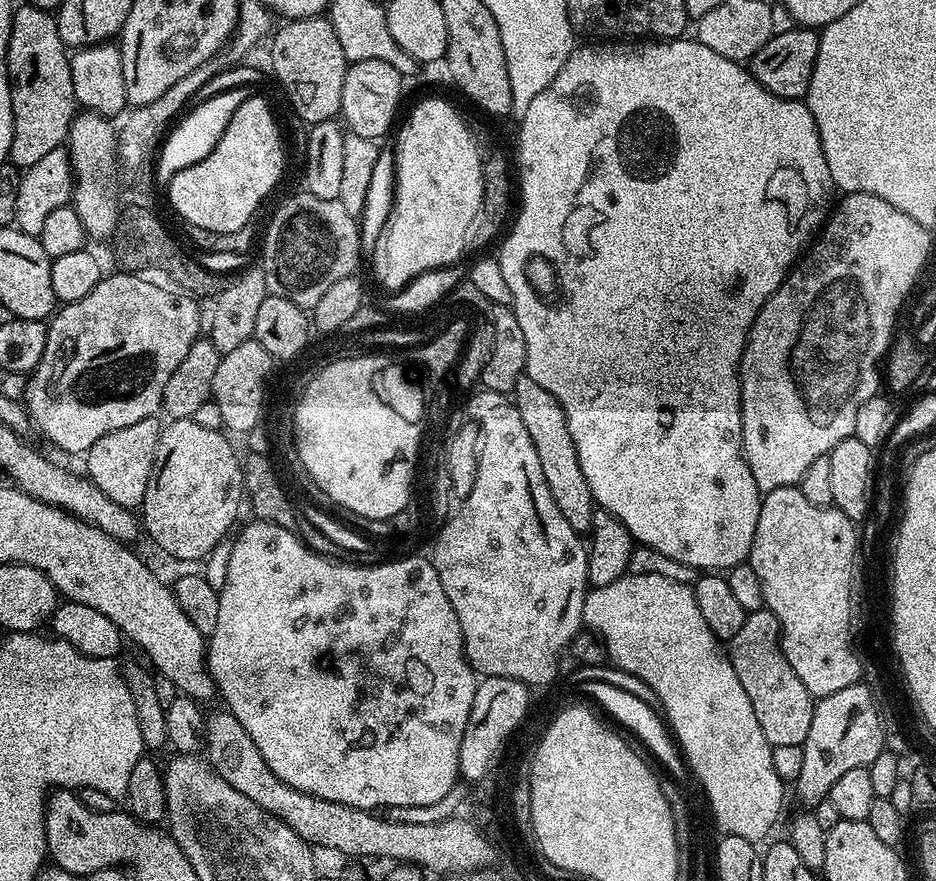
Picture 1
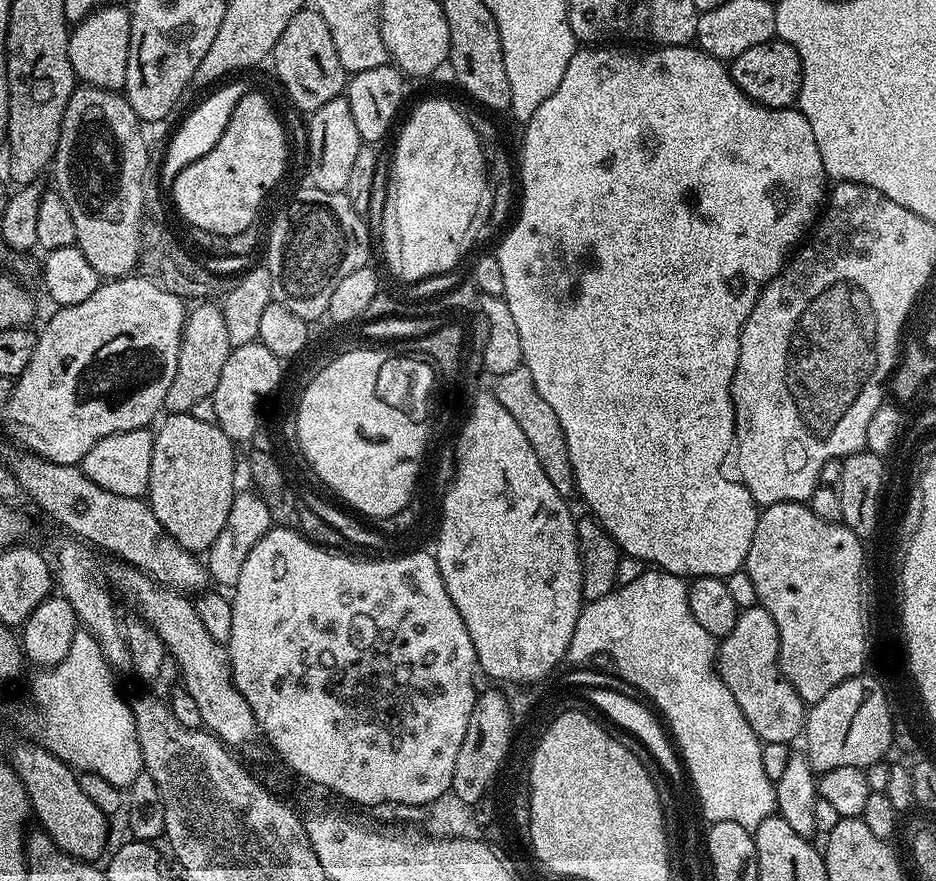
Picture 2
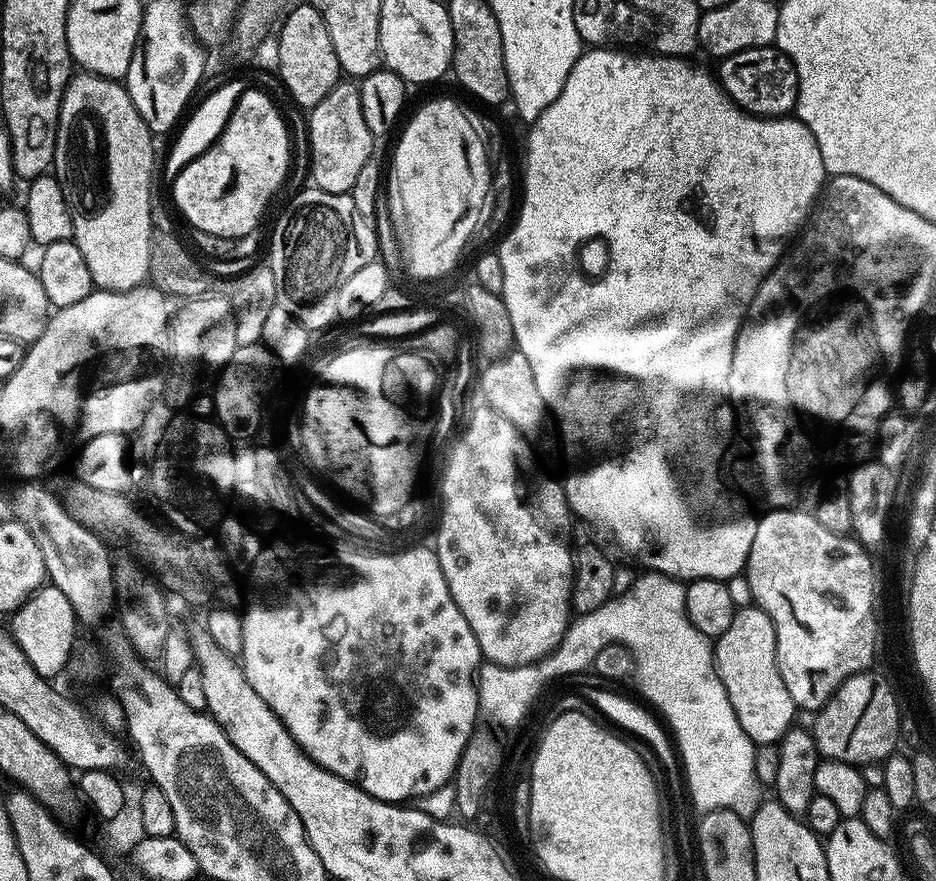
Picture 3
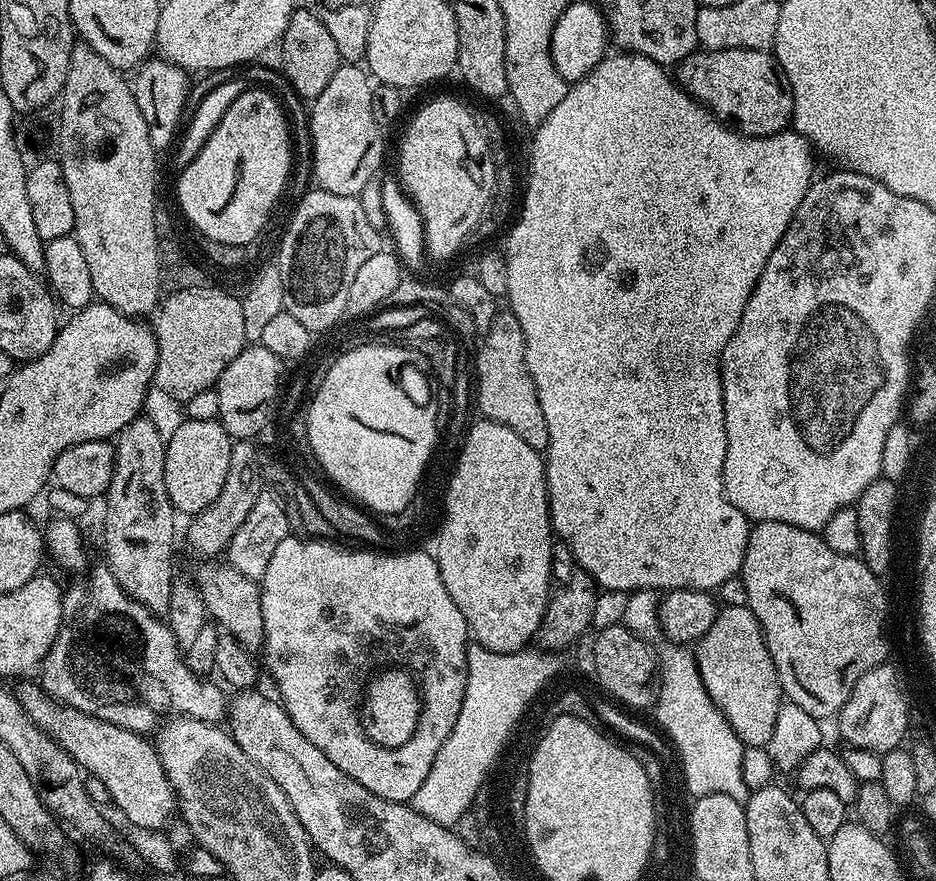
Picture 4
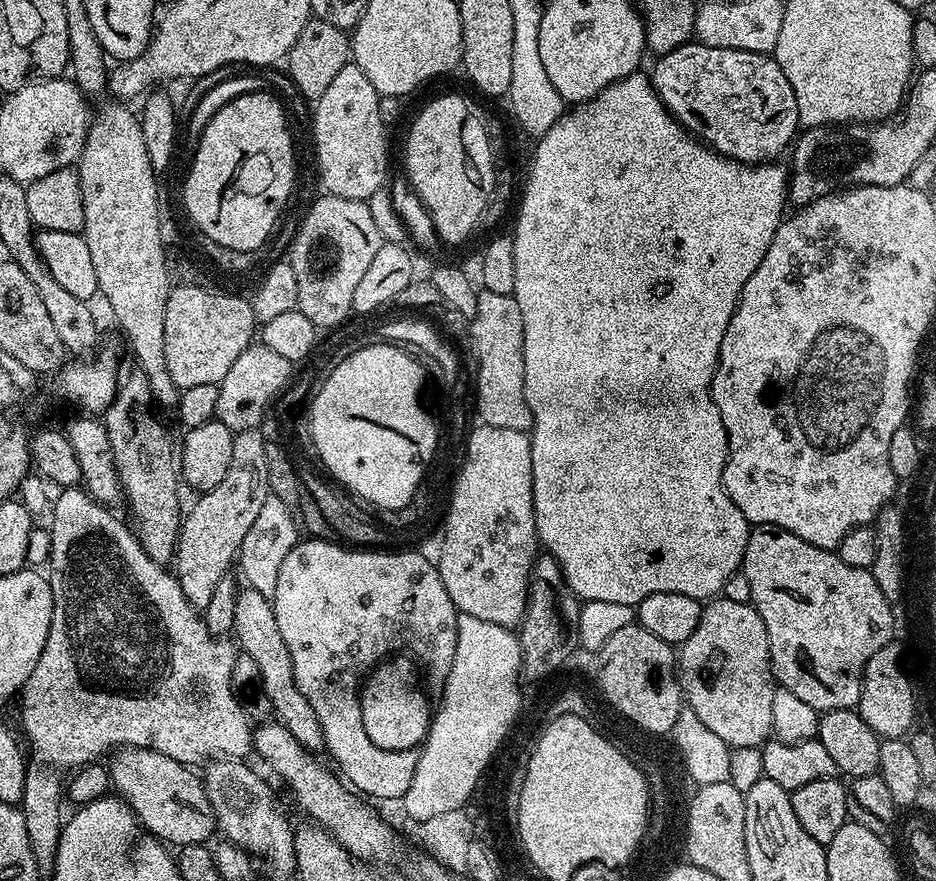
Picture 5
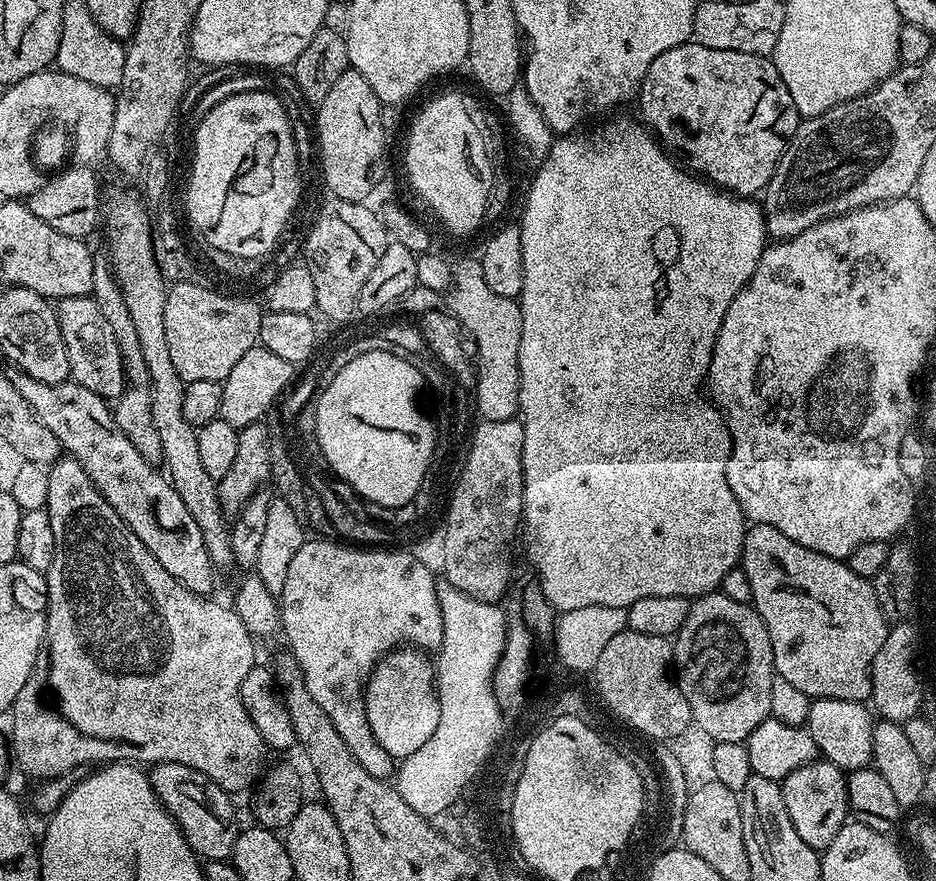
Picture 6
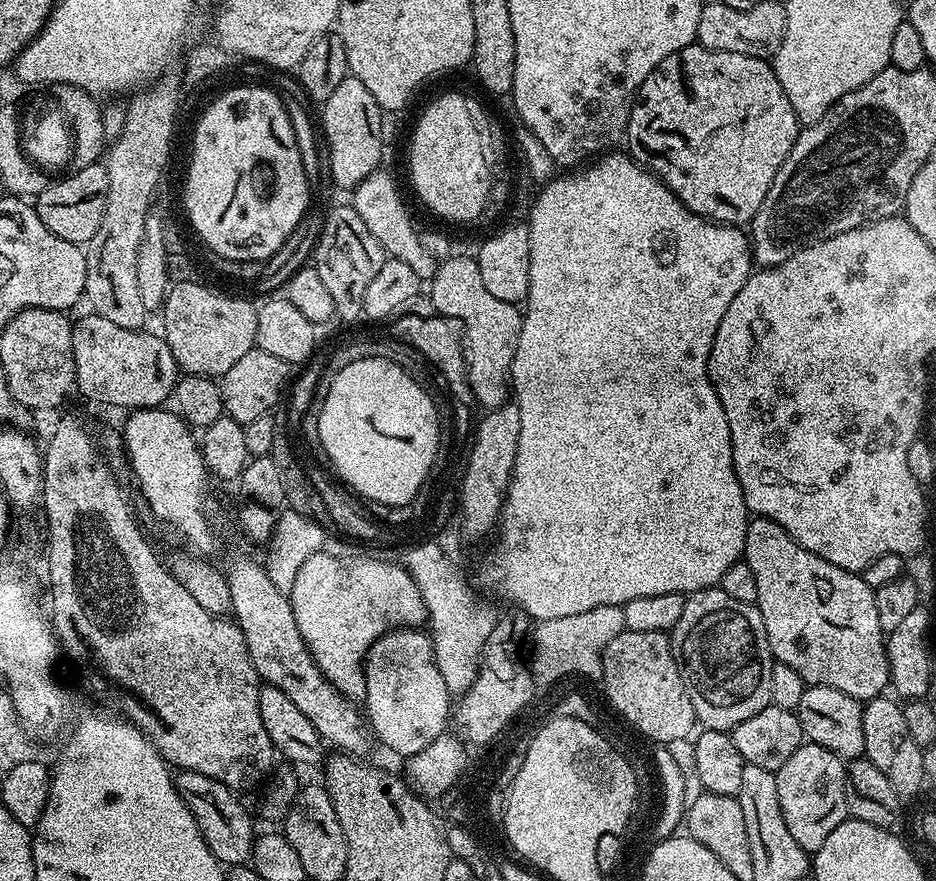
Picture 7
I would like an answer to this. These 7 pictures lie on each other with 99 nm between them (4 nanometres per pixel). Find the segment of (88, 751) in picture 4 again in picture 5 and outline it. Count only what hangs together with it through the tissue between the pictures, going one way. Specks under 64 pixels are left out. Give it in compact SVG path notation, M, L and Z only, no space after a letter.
M117 748L111 753L106 767L111 776L111 787L121 800L125 800L132 807L132 813L136 815L136 819L146 829L148 835L155 836L157 840L176 850L190 844L208 844L211 841L211 836L216 832L216 819L212 813L210 798L206 798L203 779L197 773L195 776L192 773L195 771L189 765L174 758L166 758L166 754L158 754L158 750Z

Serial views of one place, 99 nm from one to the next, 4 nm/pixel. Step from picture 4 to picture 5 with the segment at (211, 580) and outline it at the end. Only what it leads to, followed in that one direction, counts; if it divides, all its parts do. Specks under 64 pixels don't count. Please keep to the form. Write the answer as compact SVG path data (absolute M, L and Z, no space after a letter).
M249 586L239 589L234 606L234 640L243 651L258 662L258 674L262 674L262 690L272 704L275 719L298 738L302 747L316 754L325 747L324 731L320 729L318 718L314 714L314 706L306 702L306 694L298 690L298 682L294 682L294 665L290 662L290 650L286 650L286 642L278 631L278 618L274 618L272 601L263 597L258 590Z

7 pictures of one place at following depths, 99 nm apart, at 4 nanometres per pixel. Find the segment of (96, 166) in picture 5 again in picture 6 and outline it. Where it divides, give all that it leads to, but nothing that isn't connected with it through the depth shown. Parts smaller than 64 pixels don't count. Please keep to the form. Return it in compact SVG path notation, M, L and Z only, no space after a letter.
M124 196L112 205L107 205L102 224L108 227L107 259L116 284L122 290L122 298L126 302L126 310L134 321L134 331L138 334L138 342L142 346L142 359L146 361L148 383L152 386L152 405L150 414L154 414L154 426L158 430L158 439L162 442L162 464L166 475L171 480L174 490L178 490L178 498L186 502L186 510L190 510L194 522L204 532L204 548L217 569L233 563L231 552L231 534L229 525L224 525L225 509L220 502L218 482L206 474L202 466L202 458L198 455L197 429L186 420L182 410L184 379L174 370L174 361L170 358L170 350L166 343L166 298L168 288L163 274L157 249L154 247L154 220L148 209L139 199Z

